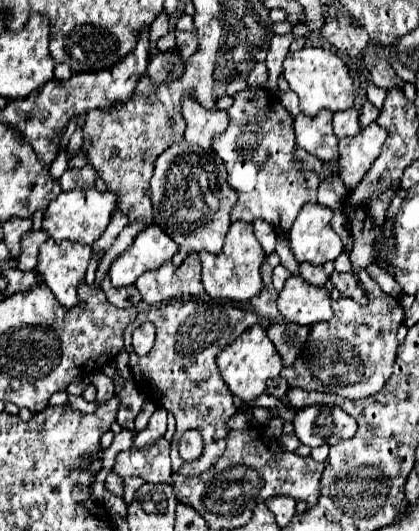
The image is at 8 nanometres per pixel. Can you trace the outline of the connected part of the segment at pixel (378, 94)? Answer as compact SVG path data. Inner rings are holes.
M368 82L368 88L366 88L366 92L368 92L368 100L370 100L374 106L382 108L382 104L384 104L384 98L386 98L386 90L382 90L382 88L374 86L372 82Z

